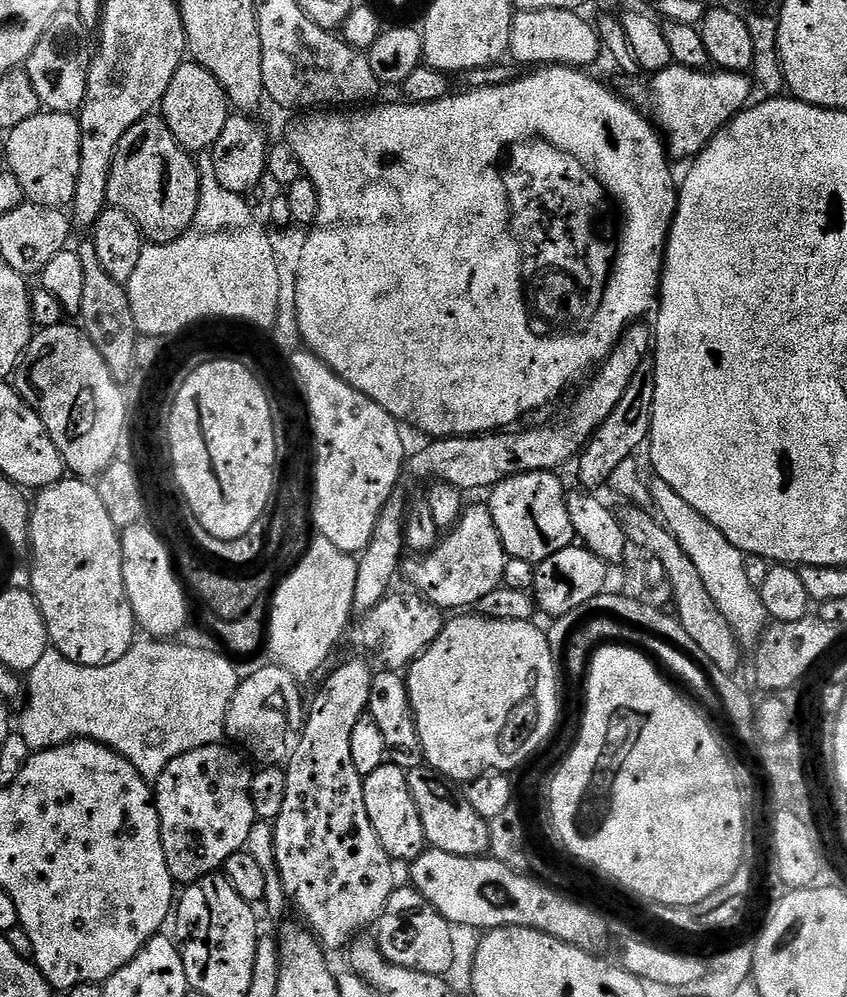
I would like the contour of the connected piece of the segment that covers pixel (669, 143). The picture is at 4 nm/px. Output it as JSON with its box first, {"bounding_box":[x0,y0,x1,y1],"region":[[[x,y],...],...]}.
{"bounding_box":[648,64,753,162],"region":[[[671,64],[666,70],[655,73],[649,80],[652,81],[648,84],[648,104],[656,108],[654,120],[662,133],[667,155],[672,158],[677,156],[685,162],[699,156],[704,147],[738,113],[749,107],[753,99],[753,77],[743,72],[701,70]]]}

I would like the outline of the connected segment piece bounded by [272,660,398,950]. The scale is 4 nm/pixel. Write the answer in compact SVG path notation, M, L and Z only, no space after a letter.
M352 660L334 669L325 678L312 705L311 702L307 705L303 731L286 763L286 799L282 802L282 814L278 814L272 830L284 892L308 931L328 950L347 945L357 935L356 928L363 924L375 925L382 910L386 910L386 902L390 902L390 894L398 887L396 872L392 869L394 861L386 854L382 842L378 842L378 834L374 834L374 826L366 814L364 777L354 766L350 752L354 726L368 711L373 675L373 669L368 669L362 661Z

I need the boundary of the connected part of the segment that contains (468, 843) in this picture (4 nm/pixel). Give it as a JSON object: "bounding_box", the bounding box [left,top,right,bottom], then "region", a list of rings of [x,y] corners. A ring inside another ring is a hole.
{"bounding_box":[407,766,491,857],"region":[[[427,766],[409,769],[407,773],[407,784],[422,818],[425,843],[435,851],[458,857],[487,855],[491,849],[489,821],[475,813],[459,787]]]}

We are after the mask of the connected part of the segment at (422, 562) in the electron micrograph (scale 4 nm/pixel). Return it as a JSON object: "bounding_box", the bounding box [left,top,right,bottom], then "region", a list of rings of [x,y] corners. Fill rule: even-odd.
{"bounding_box":[408,503,510,610],"region":[[[469,503],[456,523],[456,527],[451,529],[439,541],[436,547],[427,555],[421,555],[416,560],[417,564],[412,564],[408,568],[408,576],[412,579],[412,584],[417,593],[430,603],[436,605],[441,610],[456,608],[452,610],[472,610],[490,594],[490,590],[501,587],[505,583],[504,571],[510,565],[510,557],[502,546],[502,538],[498,534],[498,526],[494,526],[494,518],[487,503]]]}

